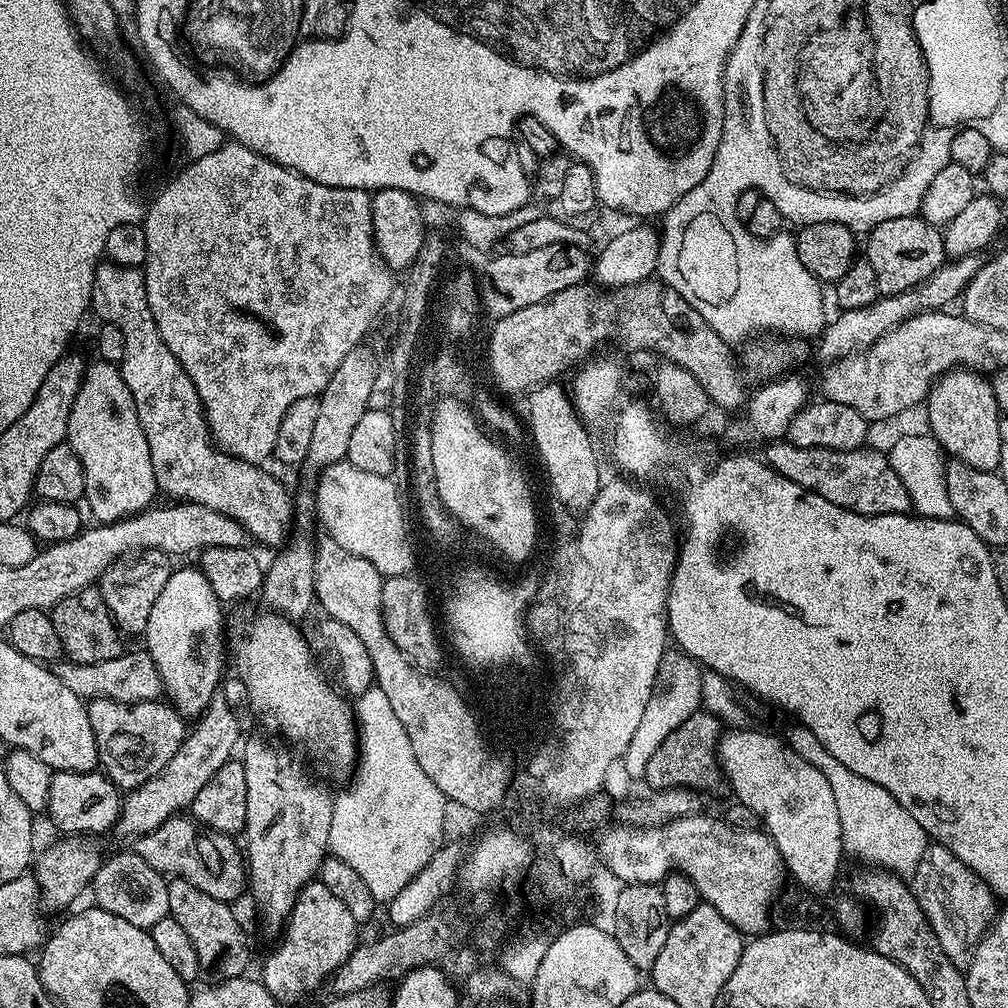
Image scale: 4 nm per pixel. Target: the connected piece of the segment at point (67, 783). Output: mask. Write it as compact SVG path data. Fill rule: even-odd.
M103 771L57 772L50 778L50 798L46 816L52 819L60 834L100 834L115 829L116 819L120 817L122 803L121 789L117 788Z

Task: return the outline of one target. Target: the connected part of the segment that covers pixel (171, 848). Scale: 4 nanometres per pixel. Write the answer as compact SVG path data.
M177 814L162 822L162 826L154 831L135 837L134 850L150 862L154 870L198 886L198 890L210 894L210 898L236 902L243 892L245 895L250 877L245 853L241 845L239 848L232 840L235 839L227 832L213 832L187 815Z

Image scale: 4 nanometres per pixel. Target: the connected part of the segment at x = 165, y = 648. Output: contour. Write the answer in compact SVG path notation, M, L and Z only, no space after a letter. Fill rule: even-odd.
M177 567L170 574L166 586L162 586L162 594L158 594L158 602L154 602L154 607L150 609L150 618L142 634L143 647L162 678L167 699L185 718L203 716L208 703L218 696L216 687L220 684L220 671L224 668L224 662L226 666L226 619L220 608L223 608L222 602L214 594L214 586L210 586L206 574L199 567Z

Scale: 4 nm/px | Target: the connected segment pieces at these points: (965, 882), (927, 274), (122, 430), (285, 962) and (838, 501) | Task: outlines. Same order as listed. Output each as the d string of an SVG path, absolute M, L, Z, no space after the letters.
M935 842L929 843L922 854L922 862L914 870L910 878L910 887L918 906L922 906L922 914L930 922L930 930L938 937L942 951L961 970L967 969L974 958L976 947L984 937L998 912L998 900L993 896L990 886L966 866L946 846Z
M923 216L890 218L867 233L868 252L866 258L874 266L874 278L878 278L880 296L902 294L930 278L946 262L944 254L944 233L937 225Z
M93 359L84 369L82 386L78 390L78 398L74 398L74 410L70 410L70 426L67 443L78 454L78 462L82 462L84 471L84 500L92 511L93 521L101 524L113 524L115 520L125 520L143 512L158 496L154 466L150 466L150 442L146 442L146 434L142 434L142 426L138 422L138 410L134 410L134 398L130 394L130 386L122 378L119 367L115 363Z
M319 882L307 884L300 891L300 897L297 898L292 913L288 915L288 922L284 925L282 935L279 937L280 945L264 960L262 982L266 990L270 990L272 997L284 1006L302 999L307 992L318 991L323 984L325 987L331 981L332 975L344 965L346 958L350 958L350 954L356 949L358 943L356 928L358 928L358 922L354 914L346 910L346 902L342 902L338 894L330 894L330 890L326 890L326 886Z
M768 442L763 445L764 463L778 474L798 482L807 492L817 492L834 506L857 512L863 516L882 514L908 514L912 512L910 494L902 486L902 478L894 474L887 455L865 446L849 452L833 448L803 448L787 442Z

